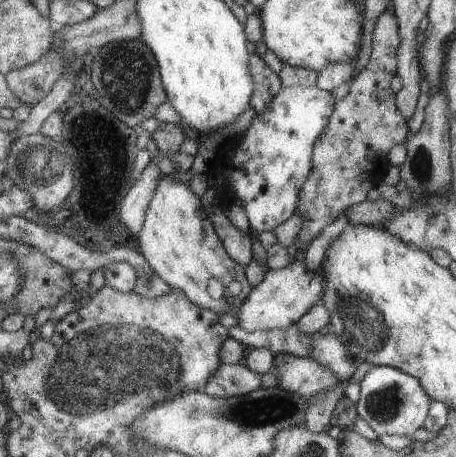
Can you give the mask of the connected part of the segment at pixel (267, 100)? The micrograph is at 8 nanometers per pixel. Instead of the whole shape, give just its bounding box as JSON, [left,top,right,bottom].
[249,54,283,114]

